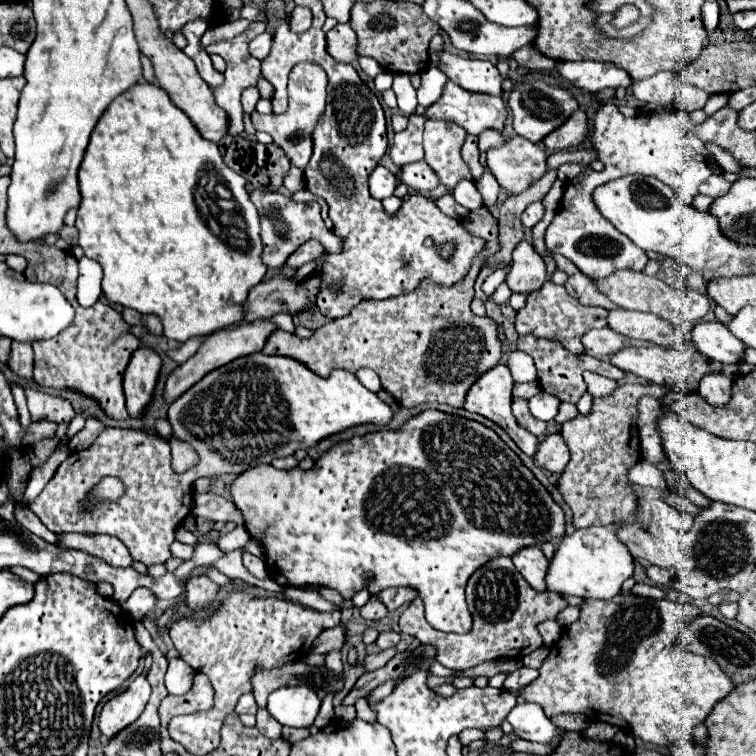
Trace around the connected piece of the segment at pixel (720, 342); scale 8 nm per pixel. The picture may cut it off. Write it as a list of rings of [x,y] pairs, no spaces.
[[[698,323],[692,331],[692,341],[702,355],[724,365],[740,365],[746,351],[746,345],[728,333],[722,323]]]

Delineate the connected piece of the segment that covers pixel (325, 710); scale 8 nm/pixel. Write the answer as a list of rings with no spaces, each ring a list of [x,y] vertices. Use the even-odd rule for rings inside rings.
[[[326,697],[324,701],[322,701],[322,707],[320,707],[320,713],[318,713],[318,717],[316,717],[316,721],[314,721],[314,725],[318,727],[318,729],[322,729],[322,727],[326,727],[330,721],[334,719],[334,709],[332,709],[332,697]]]

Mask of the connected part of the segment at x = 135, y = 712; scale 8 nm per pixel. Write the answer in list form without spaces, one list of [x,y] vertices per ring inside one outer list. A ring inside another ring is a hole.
[[[140,675],[130,683],[130,687],[124,693],[112,697],[104,705],[98,721],[100,731],[108,739],[116,737],[124,727],[128,727],[140,717],[148,699],[150,699],[150,683],[146,677]]]

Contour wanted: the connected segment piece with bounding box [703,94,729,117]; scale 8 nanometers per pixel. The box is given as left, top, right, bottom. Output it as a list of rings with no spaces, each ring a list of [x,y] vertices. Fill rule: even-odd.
[[[719,94],[719,95],[713,95],[704,106],[703,110],[704,112],[710,117],[710,115],[713,115],[716,113],[716,111],[720,110],[722,107],[725,107],[728,103],[729,96]]]

